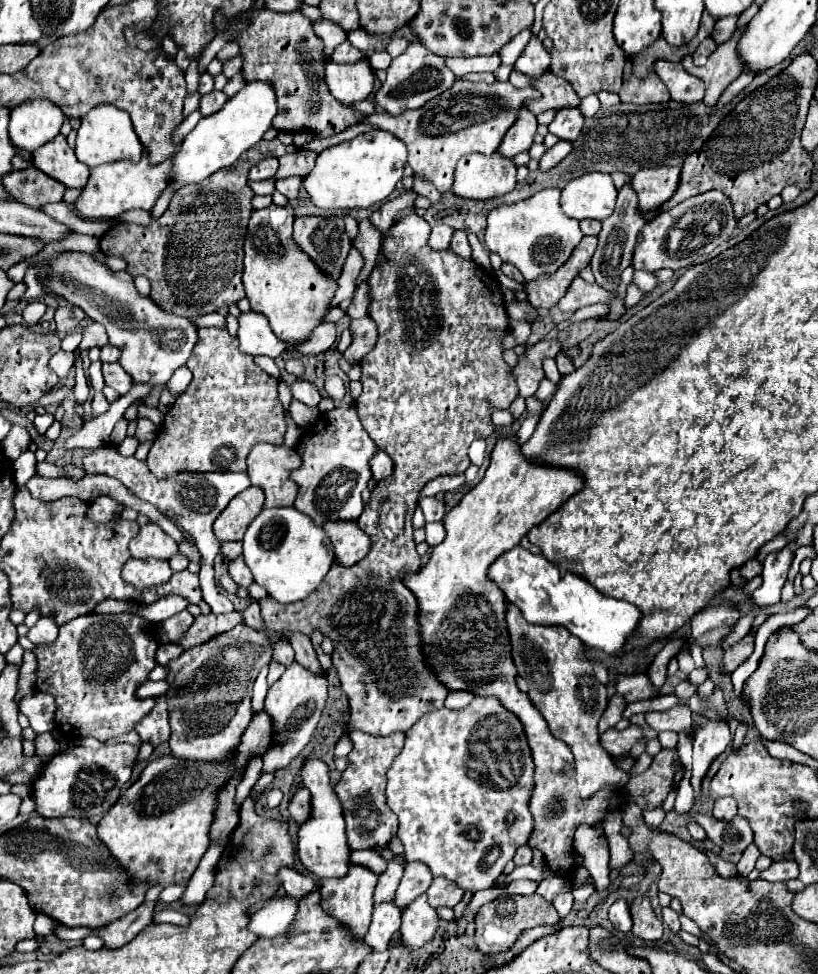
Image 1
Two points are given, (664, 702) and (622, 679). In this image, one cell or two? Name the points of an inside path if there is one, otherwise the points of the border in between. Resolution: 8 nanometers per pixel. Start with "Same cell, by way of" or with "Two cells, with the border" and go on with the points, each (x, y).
Two cells, with the border (628, 705), (630, 703), (641, 700), (653, 699), (655, 696), (659, 695)

